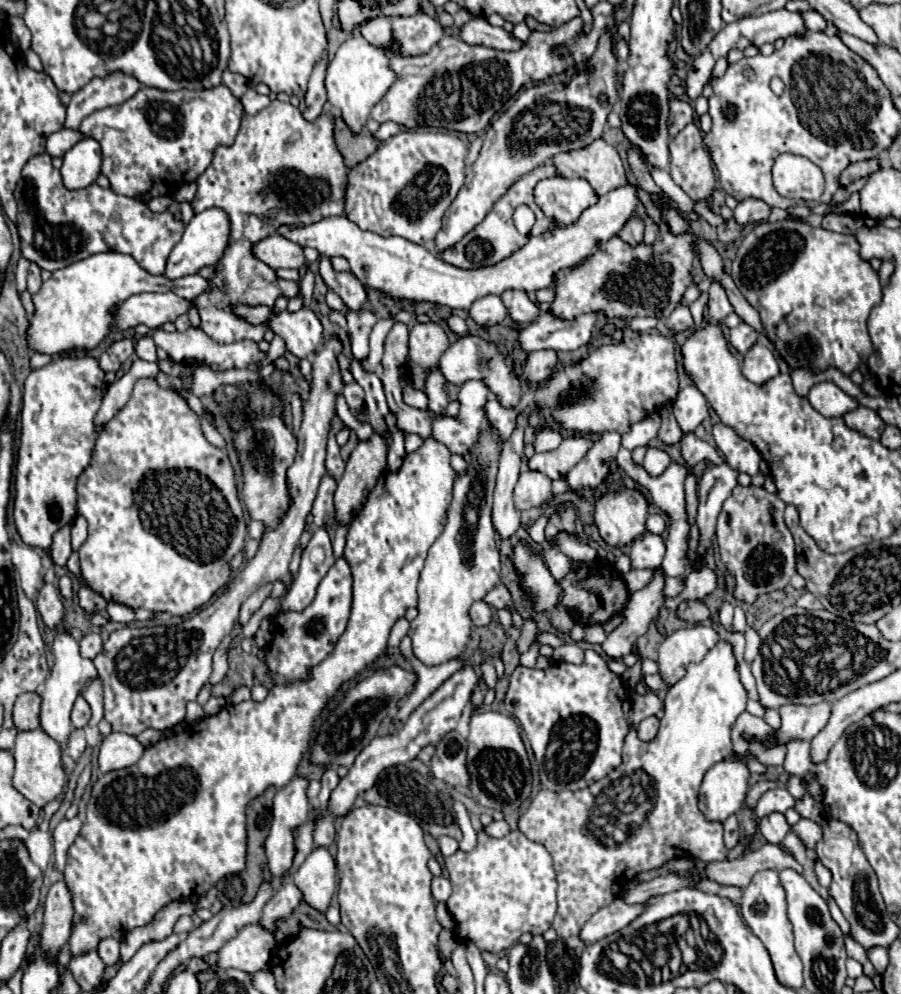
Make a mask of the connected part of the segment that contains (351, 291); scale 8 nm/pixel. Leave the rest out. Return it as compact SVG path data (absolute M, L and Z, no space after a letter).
M320 258L320 274L326 282L328 288L332 288L346 304L348 310L358 312L358 310L374 310L368 302L368 294L366 288L356 280L354 274L350 272L334 272L332 264L328 258Z

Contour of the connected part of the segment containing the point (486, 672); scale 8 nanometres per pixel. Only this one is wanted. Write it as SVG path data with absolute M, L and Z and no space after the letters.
M484 662L484 664L482 664L482 678L484 678L484 682L486 682L486 686L488 686L490 690L496 686L498 676L496 676L496 670L494 670L492 662Z

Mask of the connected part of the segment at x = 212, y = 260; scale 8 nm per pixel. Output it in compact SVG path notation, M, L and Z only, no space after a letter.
M208 208L200 214L196 214L190 220L190 224L186 226L182 240L172 248L168 262L166 262L164 276L168 280L176 280L176 278L182 278L182 276L188 276L188 274L196 274L204 266L216 264L216 260L224 254L224 250L228 246L228 234L230 234L230 222L228 222L228 216L226 216L224 210Z

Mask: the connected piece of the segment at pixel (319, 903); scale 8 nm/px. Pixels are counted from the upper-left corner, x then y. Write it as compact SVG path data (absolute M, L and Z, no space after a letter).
M314 848L302 866L292 874L294 884L302 890L304 900L324 912L330 906L336 888L336 862L326 848Z

